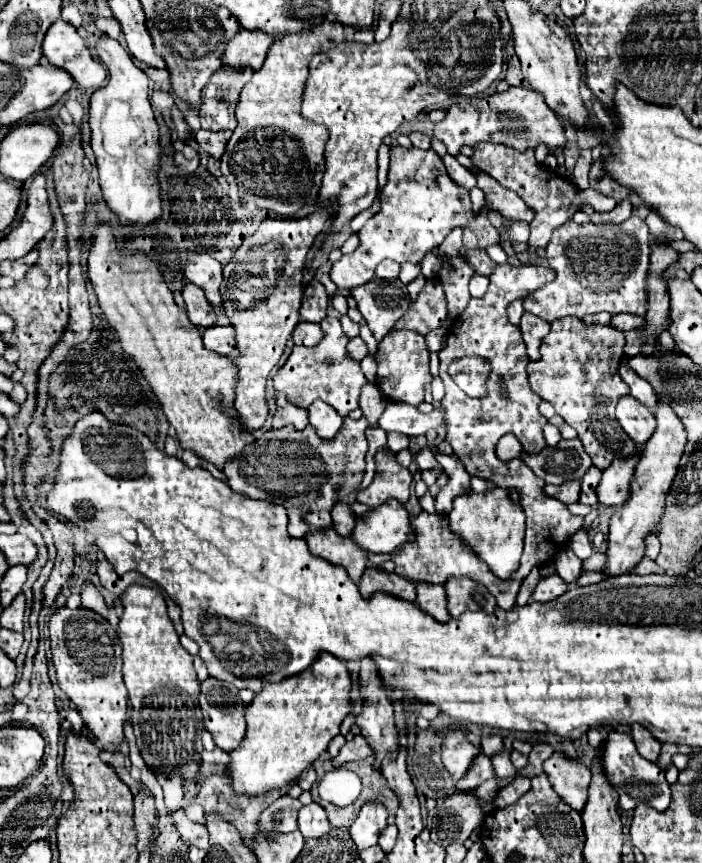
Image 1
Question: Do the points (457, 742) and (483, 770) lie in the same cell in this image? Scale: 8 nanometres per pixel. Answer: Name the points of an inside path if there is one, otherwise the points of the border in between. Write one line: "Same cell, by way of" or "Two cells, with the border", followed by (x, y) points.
Two cells, with the border (455, 783), (458, 782), (458, 780), (461, 780), (467, 774), (469, 767), (472, 767), (474, 760), (477, 758), (477, 755), (480, 755), (481, 753)

